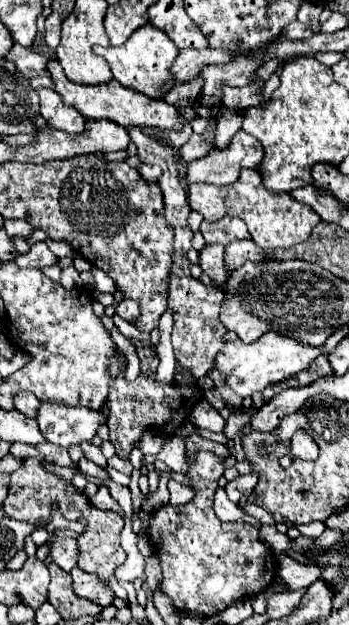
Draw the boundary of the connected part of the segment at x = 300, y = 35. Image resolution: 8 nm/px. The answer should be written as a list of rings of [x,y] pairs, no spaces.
[[[292,22],[292,24],[288,24],[288,28],[284,28],[284,36],[292,38],[292,40],[304,40],[312,34],[314,34],[312,28],[306,24],[300,24],[300,22]]]

